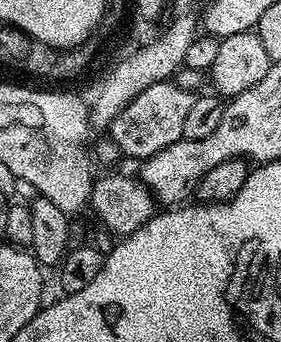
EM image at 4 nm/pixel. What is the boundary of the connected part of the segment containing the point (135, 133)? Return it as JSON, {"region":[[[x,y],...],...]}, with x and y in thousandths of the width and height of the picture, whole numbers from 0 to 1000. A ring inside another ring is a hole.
{"region":[[[601,234],[548,246],[491,272],[434,327],[423,327],[391,371],[391,401],[445,465],[509,468],[605,433],[605,421],[655,401],[648,371],[662,363],[662,336],[676,327],[687,266],[651,263],[623,237]]]}

